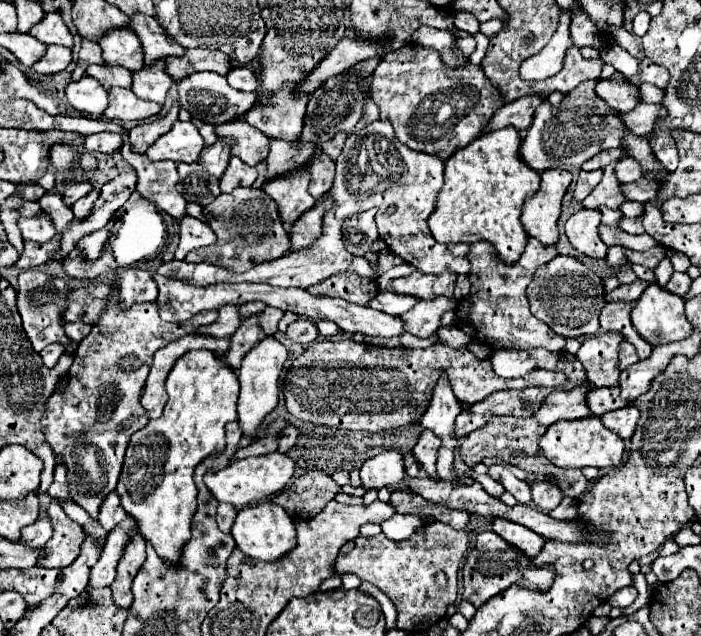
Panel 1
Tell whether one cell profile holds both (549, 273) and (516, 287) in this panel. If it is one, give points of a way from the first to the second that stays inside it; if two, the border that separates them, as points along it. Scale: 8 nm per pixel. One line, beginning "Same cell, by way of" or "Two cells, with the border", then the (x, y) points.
Two cells, with the border (558, 255), (536, 270), (535, 276), (530, 284), (528, 284), (527, 297), (531, 313), (538, 320), (547, 324), (556, 334), (567, 339)

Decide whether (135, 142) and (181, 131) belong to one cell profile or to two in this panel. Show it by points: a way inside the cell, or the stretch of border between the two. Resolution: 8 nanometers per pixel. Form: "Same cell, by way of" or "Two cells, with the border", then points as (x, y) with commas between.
Two cells, with the border (145, 154), (148, 148), (160, 136), (169, 132), (179, 119)

